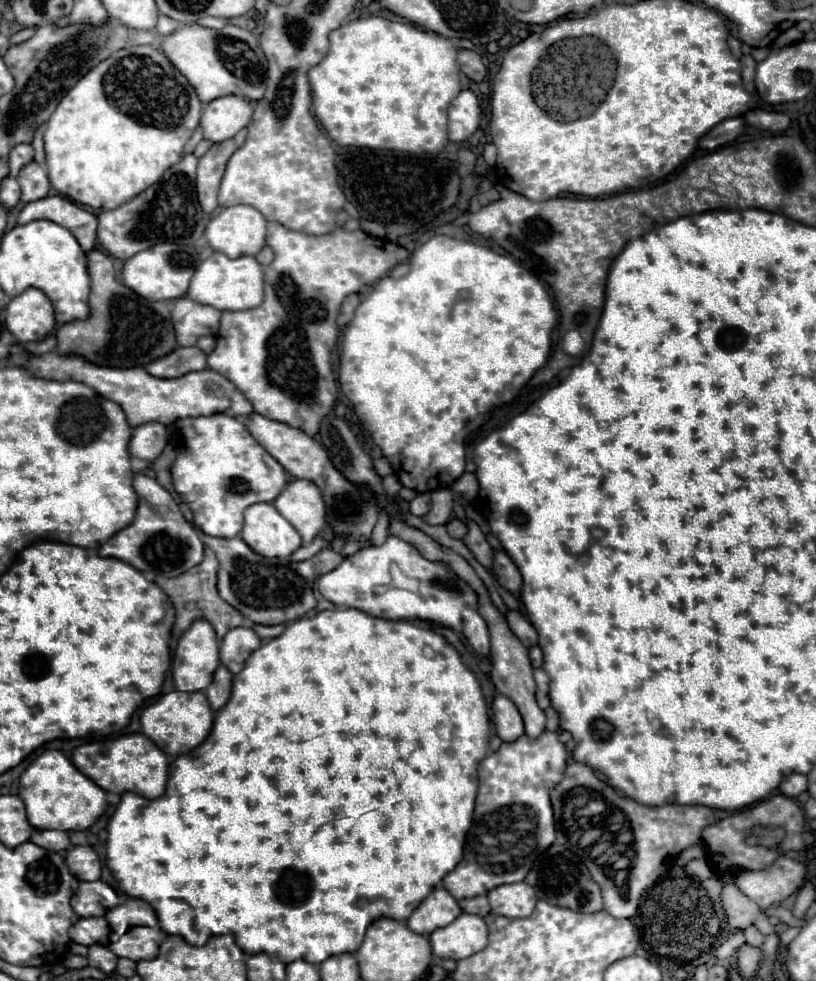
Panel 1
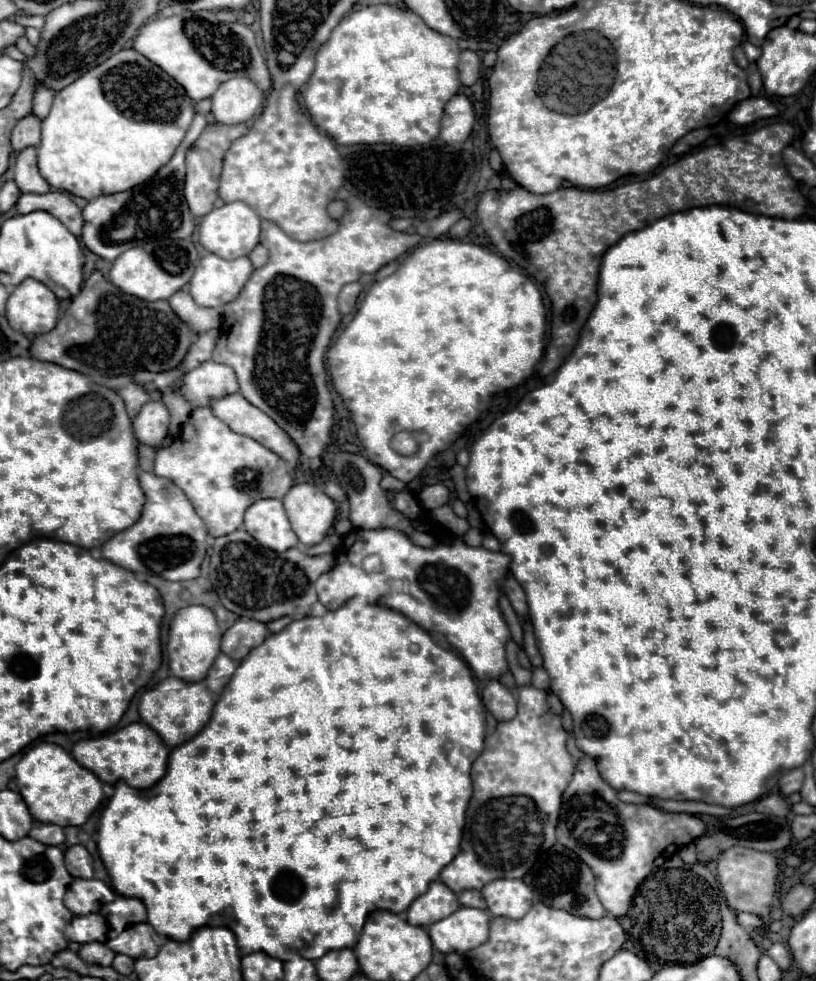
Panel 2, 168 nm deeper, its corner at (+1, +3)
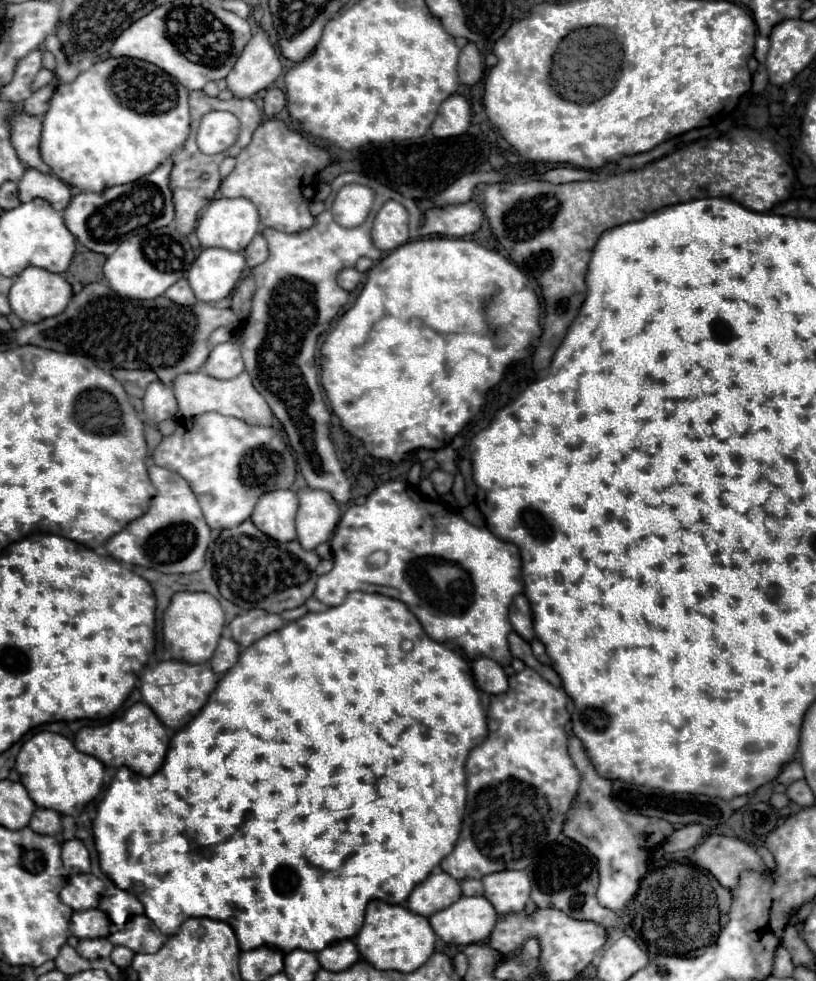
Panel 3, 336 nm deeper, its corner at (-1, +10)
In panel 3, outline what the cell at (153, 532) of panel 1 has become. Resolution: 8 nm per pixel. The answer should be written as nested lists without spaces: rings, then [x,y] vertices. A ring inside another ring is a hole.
[[[149,466],[149,478],[157,490],[157,494],[151,498],[149,510],[141,518],[129,522],[121,532],[111,536],[105,544],[107,552],[119,562],[159,570],[165,574],[189,574],[201,570],[211,530],[201,514],[195,494],[179,474],[161,466]]]

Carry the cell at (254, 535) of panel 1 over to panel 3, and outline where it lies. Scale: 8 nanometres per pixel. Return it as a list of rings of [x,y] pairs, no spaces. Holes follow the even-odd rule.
[[[273,490],[259,498],[251,520],[263,534],[277,542],[291,542],[295,540],[297,506],[299,502],[293,490]]]

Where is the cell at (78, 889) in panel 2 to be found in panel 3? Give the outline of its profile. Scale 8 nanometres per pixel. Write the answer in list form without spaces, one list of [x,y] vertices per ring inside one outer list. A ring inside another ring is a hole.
[[[73,874],[67,886],[61,890],[61,900],[73,910],[97,908],[103,896],[105,884],[93,874]]]

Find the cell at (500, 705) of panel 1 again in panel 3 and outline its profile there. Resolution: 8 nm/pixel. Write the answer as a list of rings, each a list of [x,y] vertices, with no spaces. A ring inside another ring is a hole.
[[[479,658],[473,662],[473,676],[477,686],[487,694],[503,694],[507,690],[507,676],[503,668],[491,658]]]

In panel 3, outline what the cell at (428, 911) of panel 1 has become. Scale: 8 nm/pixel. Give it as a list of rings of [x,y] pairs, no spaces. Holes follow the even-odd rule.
[[[433,872],[419,886],[415,886],[407,900],[407,908],[413,914],[423,914],[425,918],[429,918],[431,914],[451,906],[451,902],[457,902],[459,898],[459,882],[447,872]]]

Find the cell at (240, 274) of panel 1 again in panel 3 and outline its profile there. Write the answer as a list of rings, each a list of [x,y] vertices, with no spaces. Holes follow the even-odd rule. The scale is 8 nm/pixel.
[[[205,248],[187,272],[187,280],[199,302],[219,302],[243,278],[245,264],[247,260],[241,252]]]

